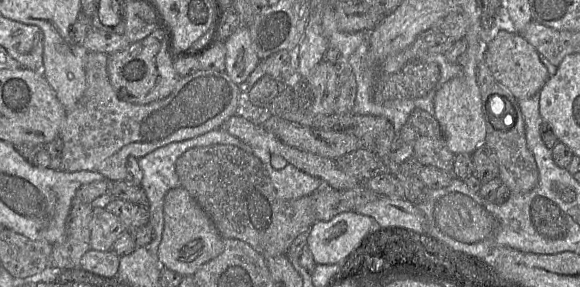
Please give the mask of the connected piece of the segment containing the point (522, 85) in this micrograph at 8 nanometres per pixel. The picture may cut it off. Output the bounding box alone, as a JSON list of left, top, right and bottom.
[484,29,550,99]

